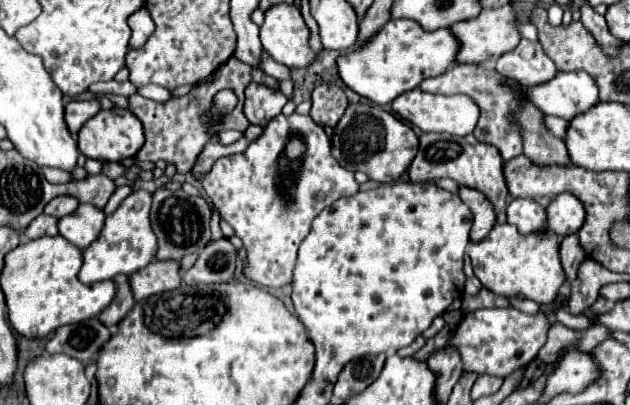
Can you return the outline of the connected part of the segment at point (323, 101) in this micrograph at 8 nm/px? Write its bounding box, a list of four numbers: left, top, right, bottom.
[311,84,347,126]

